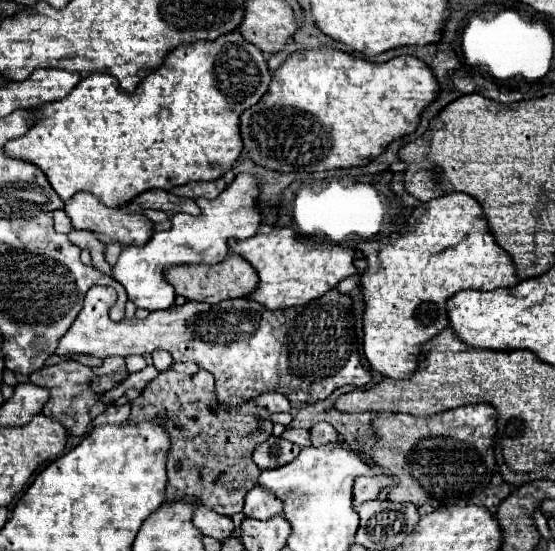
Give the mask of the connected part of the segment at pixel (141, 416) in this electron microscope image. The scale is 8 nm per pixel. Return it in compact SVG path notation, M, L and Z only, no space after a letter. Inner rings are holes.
M173 362L169 370L161 372L157 378L153 378L145 386L145 390L131 402L129 424L157 422L159 426L163 426L163 430L171 438L171 448L167 452L169 484L173 488L177 488L183 496L195 498L197 502L205 504L207 508L211 508L223 516L233 516L243 510L243 498L255 486L257 476L261 474L261 470L251 460L253 448L271 436L271 430L273 430L271 414L287 412L287 410L291 410L291 402L277 392L267 392L263 396L253 398L245 406L225 410L217 402L215 388L213 388L213 376L209 376L209 372L201 370L193 362Z

